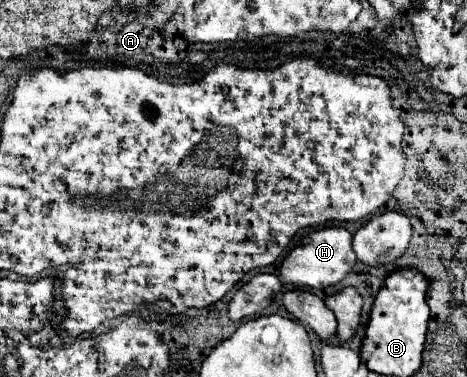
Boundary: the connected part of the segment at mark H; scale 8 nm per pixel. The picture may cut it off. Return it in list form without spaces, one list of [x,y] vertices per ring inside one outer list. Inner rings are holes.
[[[321,228],[317,232],[311,232],[303,244],[295,246],[285,256],[279,268],[279,278],[283,282],[291,282],[297,286],[309,286],[309,288],[323,290],[327,286],[341,282],[353,268],[355,260],[357,258],[351,248],[351,232],[347,232],[345,228]]]

